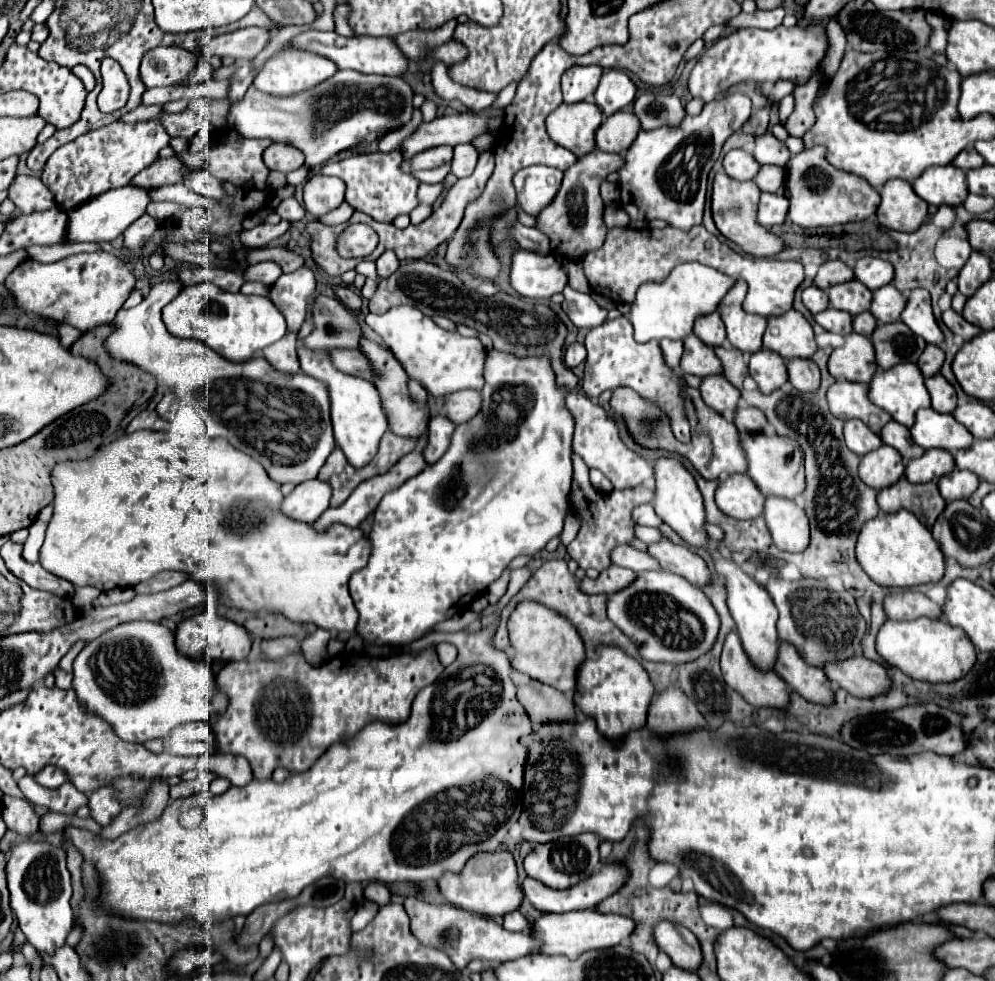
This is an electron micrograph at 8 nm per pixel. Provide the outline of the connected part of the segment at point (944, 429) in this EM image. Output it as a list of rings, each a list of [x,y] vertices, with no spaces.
[[[919,409],[915,415],[915,423],[911,427],[913,441],[923,449],[941,447],[947,451],[967,449],[973,443],[971,433],[953,415],[937,413],[933,409]]]

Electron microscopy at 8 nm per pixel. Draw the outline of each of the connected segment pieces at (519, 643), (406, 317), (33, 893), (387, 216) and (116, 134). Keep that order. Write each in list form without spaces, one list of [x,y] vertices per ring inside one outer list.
[[[521,601],[509,615],[507,625],[509,641],[515,651],[515,655],[511,657],[511,665],[517,671],[545,685],[553,685],[559,691],[575,689],[575,671],[577,665],[585,659],[585,649],[577,629],[563,615],[535,601]]]
[[[411,305],[395,307],[383,315],[369,313],[365,323],[383,337],[389,345],[391,353],[399,359],[403,369],[411,379],[417,379],[431,395],[445,397],[455,391],[475,389],[481,391],[483,387],[483,369],[487,353],[479,339],[475,337],[461,337],[457,331],[445,331],[427,315]]]
[[[19,843],[13,847],[7,861],[7,883],[11,893],[11,909],[15,911],[19,925],[39,953],[51,955],[65,945],[69,931],[73,929],[71,911],[71,875],[65,867],[65,849],[49,843]]]
[[[401,151],[391,153],[367,153],[367,155],[351,155],[341,161],[333,161],[323,165],[317,173],[319,175],[335,175],[345,181],[347,193],[345,201],[355,209],[371,215],[375,221],[391,223],[397,215],[411,213],[417,205],[417,179],[403,173],[399,165],[403,163]]]
[[[115,121],[59,147],[47,159],[40,178],[55,195],[55,203],[61,209],[69,211],[109,189],[125,187],[133,179],[133,175],[149,167],[157,159],[159,151],[167,145],[169,135],[163,125],[159,125],[159,121],[139,121],[133,125]]]

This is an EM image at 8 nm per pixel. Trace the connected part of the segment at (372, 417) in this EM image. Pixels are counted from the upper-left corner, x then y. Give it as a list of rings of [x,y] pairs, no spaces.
[[[305,345],[297,347],[301,371],[309,377],[315,377],[317,381],[323,381],[329,389],[329,401],[331,401],[331,421],[335,431],[335,441],[343,449],[347,461],[353,467],[363,467],[367,461],[371,461],[377,453],[379,441],[387,429],[387,415],[381,407],[381,397],[375,385],[371,381],[363,381],[355,375],[343,373],[331,365],[331,357],[323,351],[311,351]]]

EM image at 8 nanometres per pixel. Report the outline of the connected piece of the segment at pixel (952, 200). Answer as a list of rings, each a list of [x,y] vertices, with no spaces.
[[[953,165],[929,167],[913,183],[915,193],[929,205],[961,205],[967,197],[965,171]]]

